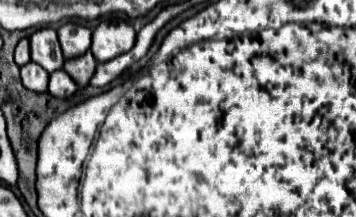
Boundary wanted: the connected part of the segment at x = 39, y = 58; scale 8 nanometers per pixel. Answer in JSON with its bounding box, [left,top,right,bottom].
[30,28,64,74]

